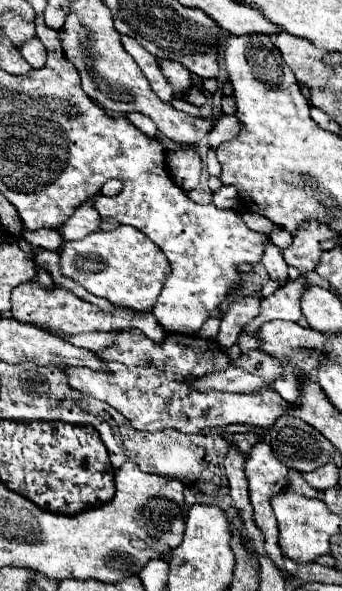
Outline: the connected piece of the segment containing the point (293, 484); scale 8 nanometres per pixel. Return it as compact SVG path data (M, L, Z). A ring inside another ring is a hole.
M290 471L290 473L288 473L288 489L296 491L296 493L308 497L308 499L322 495L318 489L312 489L312 487L302 479L302 475L300 475L298 471Z

